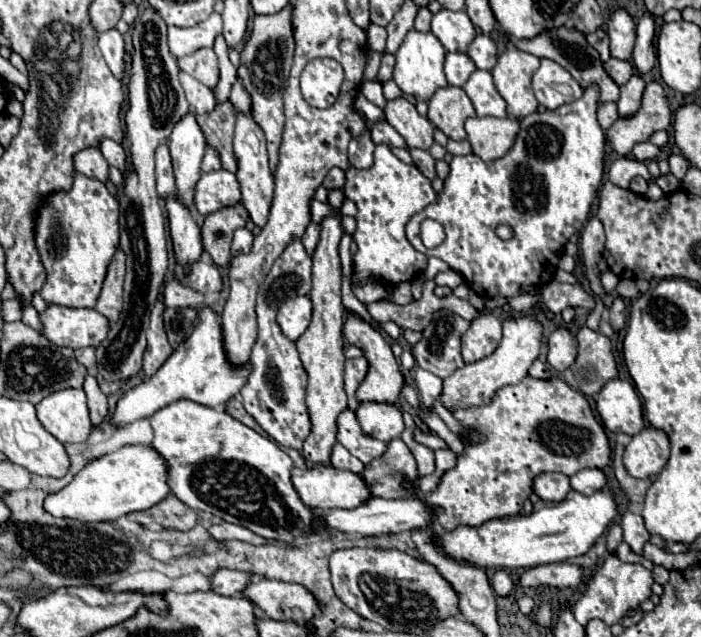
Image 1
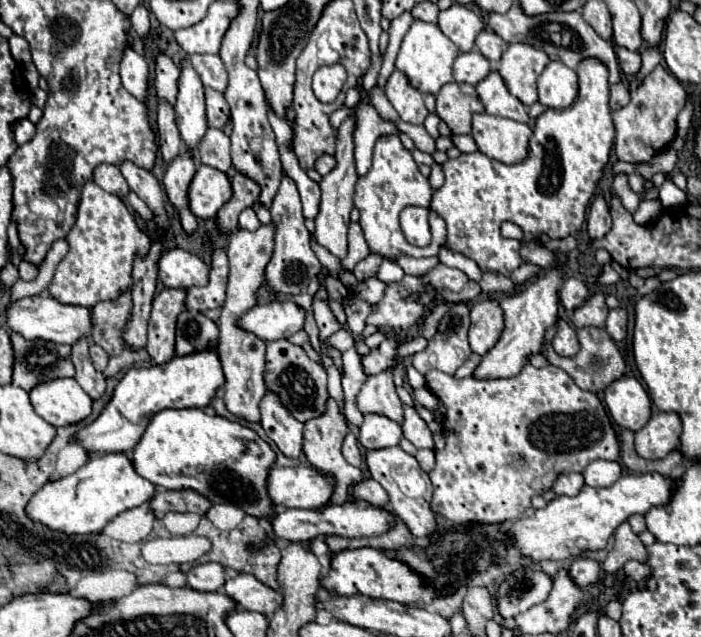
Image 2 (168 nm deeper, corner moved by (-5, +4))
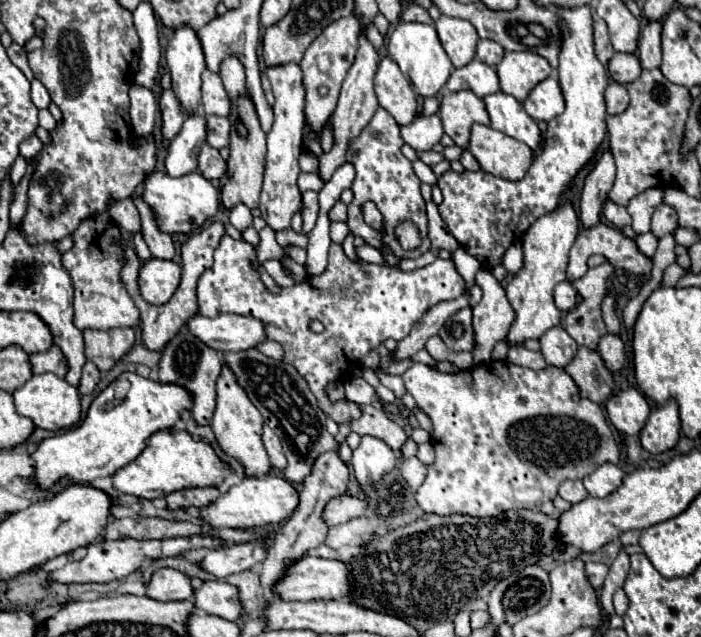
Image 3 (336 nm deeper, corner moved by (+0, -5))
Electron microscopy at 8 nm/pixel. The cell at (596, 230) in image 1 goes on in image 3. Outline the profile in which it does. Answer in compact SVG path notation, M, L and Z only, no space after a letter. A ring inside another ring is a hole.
M611 152L599 156L593 172L585 178L583 194L581 194L581 226L593 228L601 222L601 208L607 200L609 188L613 188L615 180L615 162Z

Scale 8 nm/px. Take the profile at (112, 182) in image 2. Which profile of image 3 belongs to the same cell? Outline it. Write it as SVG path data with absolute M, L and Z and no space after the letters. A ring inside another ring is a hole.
M131 198L125 200L109 200L109 216L113 218L113 222L127 230L127 232L137 232L141 230L141 220L139 220L139 212L133 204Z

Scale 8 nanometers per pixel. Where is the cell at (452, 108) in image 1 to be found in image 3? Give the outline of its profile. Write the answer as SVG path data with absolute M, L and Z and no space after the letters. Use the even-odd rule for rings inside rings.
M469 90L447 92L441 96L439 116L445 128L445 134L453 138L453 142L461 148L469 144L471 124L489 124L489 116L485 104L479 96Z

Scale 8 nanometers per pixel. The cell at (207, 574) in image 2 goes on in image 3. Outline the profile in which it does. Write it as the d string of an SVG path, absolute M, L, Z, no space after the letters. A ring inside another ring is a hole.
M161 568L153 574L147 596L155 600L191 600L193 584L187 574L171 568Z

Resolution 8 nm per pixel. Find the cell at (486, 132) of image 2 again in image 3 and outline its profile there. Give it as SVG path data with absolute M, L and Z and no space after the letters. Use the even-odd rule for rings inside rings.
M473 124L469 150L485 172L505 180L521 180L535 156L525 142L483 124Z

